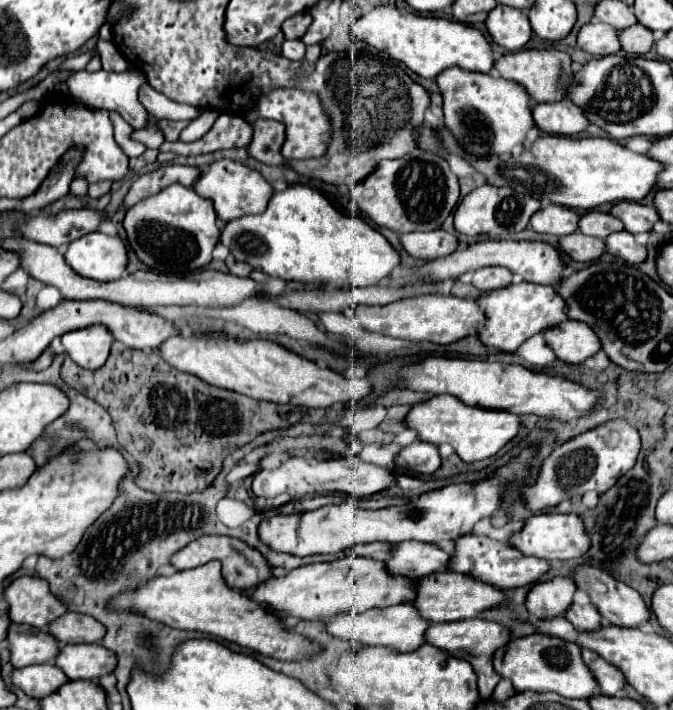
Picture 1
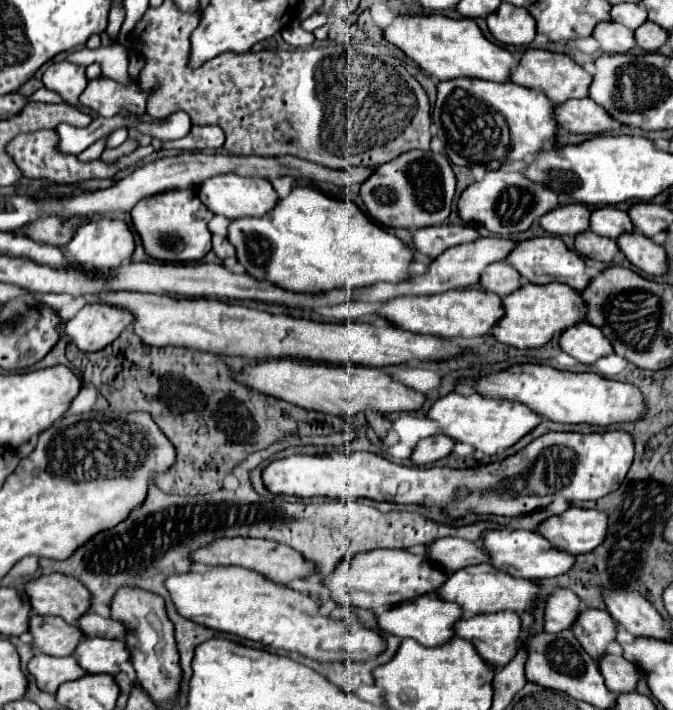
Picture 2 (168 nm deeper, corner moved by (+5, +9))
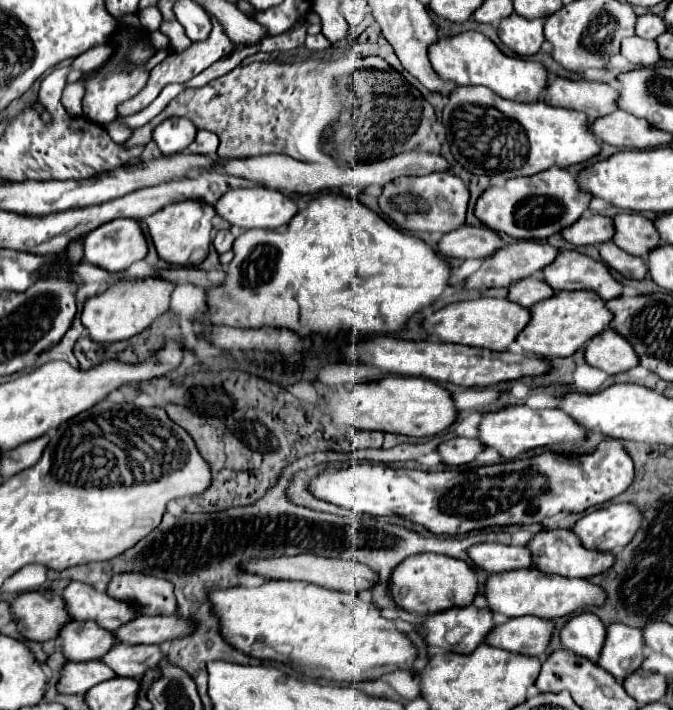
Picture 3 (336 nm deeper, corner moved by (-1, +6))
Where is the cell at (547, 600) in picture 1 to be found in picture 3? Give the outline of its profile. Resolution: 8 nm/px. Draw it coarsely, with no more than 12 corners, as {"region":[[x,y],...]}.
{"region":[[588,611],[572,615],[562,647],[598,661],[606,627]]}

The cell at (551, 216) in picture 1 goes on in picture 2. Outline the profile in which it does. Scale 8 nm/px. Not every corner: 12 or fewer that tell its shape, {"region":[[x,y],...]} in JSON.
{"region":[[584,204],[558,206],[540,220],[556,236],[590,228]]}

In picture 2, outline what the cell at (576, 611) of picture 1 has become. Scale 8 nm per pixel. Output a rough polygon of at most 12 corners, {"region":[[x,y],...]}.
{"region":[[584,610],[572,626],[582,648],[598,662],[616,640],[606,610]]}

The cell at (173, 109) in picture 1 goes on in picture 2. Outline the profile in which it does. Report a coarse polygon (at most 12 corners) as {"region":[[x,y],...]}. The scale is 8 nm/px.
{"region":[[120,44],[80,48],[68,60],[98,62],[102,76],[130,82],[128,52]]}

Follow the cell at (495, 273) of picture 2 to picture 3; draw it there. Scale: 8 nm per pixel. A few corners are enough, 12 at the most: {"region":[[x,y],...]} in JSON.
{"region":[[540,275],[508,287],[508,299],[526,309],[554,291]]}

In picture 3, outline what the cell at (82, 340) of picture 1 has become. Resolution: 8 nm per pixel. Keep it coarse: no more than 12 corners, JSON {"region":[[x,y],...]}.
{"region":[[164,279],[118,283],[86,301],[94,343],[144,331],[170,307]]}

